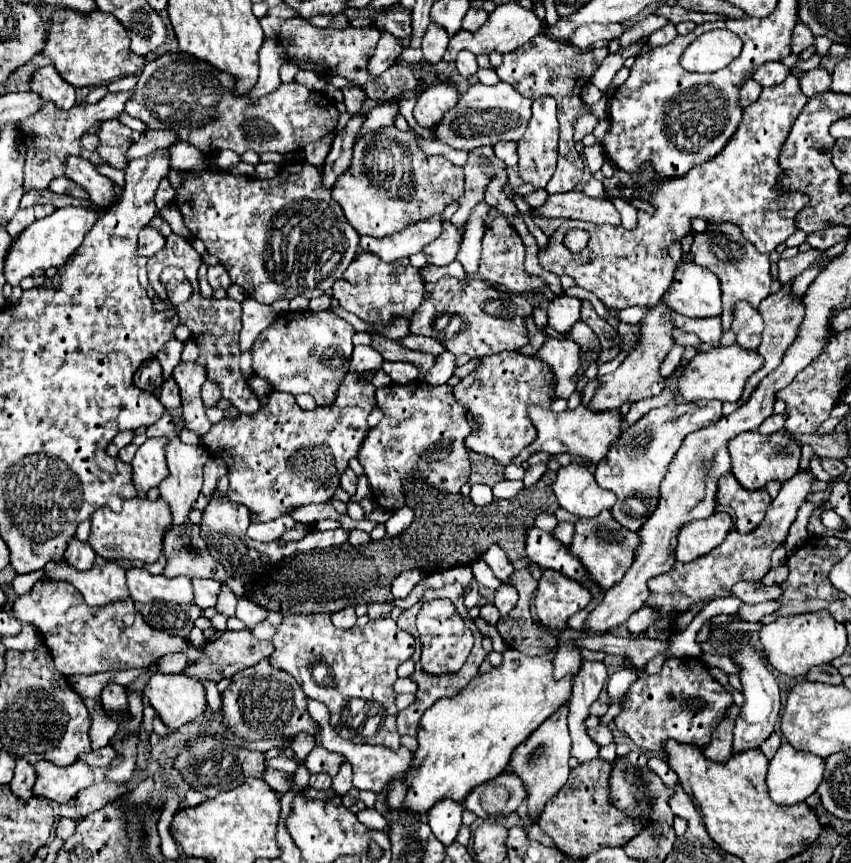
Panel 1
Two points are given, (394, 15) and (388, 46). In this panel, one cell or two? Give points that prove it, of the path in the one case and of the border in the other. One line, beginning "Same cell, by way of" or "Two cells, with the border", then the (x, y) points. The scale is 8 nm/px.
Two cells, with the border (380, 32), (390, 32), (393, 36), (395, 36), (396, 39), (399, 39), (402, 49)

